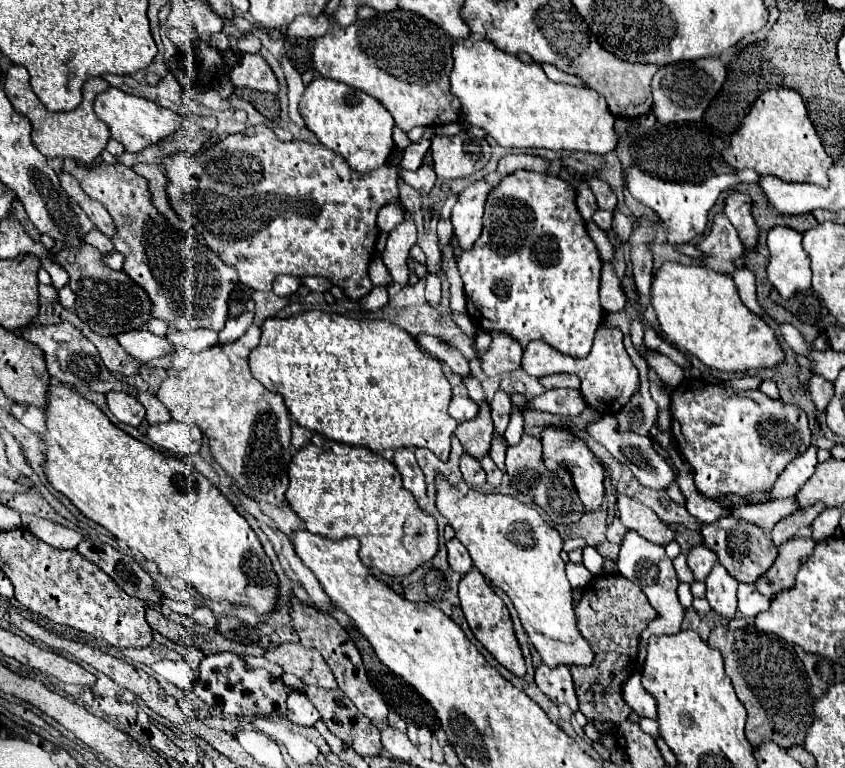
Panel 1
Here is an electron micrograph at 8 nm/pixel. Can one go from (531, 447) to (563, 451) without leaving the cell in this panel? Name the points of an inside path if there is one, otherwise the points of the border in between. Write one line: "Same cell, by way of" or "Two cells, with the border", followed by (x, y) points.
Two cells, with the border (540, 438), (542, 440), (543, 458), (546, 465), (552, 471), (560, 465), (564, 465), (564, 467), (569, 469), (582, 503)

